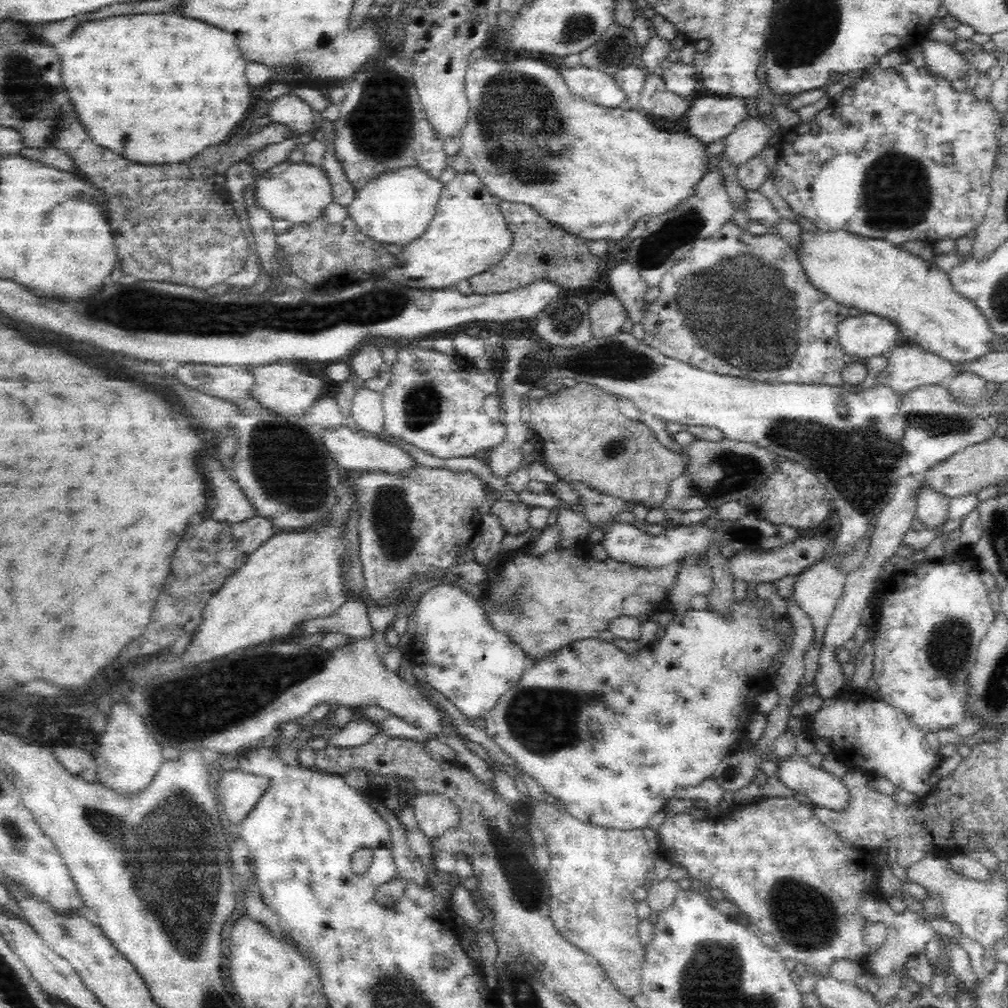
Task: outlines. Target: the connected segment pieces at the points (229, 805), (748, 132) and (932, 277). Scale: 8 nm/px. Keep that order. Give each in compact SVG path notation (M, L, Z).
M222 770L215 794L233 827L254 807L264 790L265 780L258 775L236 770Z
M772 116L768 117L767 123L760 119L748 120L723 140L725 159L738 172L744 164L762 153L772 130L778 130L778 124Z
M801 228L794 238L795 258L805 281L818 292L828 294L835 302L893 318L902 325L908 342L948 360L976 358L989 352L991 334L985 318L965 297L954 289L949 276L934 261L926 262L890 243L862 237L838 228Z

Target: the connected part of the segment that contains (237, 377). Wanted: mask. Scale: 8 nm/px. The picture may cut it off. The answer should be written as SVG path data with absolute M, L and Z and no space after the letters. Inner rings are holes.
M194 361L164 362L164 364L176 379L190 388L226 400L234 400L238 396L243 398L245 390L252 381L250 370L235 365Z

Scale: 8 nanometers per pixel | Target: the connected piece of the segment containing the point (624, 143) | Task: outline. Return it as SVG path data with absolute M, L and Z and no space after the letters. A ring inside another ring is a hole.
M490 56L481 58L471 58L466 63L464 74L462 75L463 91L469 104L469 116L467 126L462 130L460 142L460 154L465 156L469 162L469 171L474 173L490 190L490 192L504 200L510 202L521 202L538 210L542 215L564 224L569 230L578 232L591 241L600 239L622 239L628 234L636 222L637 218L644 214L656 214L669 209L675 202L684 198L690 192L690 185L701 177L702 169L706 164L706 155L704 155L704 146L698 146L687 130L670 134L669 132L654 128L648 116L642 112L632 112L624 110L622 107L610 108L584 100L582 97L576 97L572 94L563 81L552 68L544 66L540 60L510 60L510 62L500 62ZM526 160L542 160L542 174L540 172L528 172L526 168L518 166L518 162Z

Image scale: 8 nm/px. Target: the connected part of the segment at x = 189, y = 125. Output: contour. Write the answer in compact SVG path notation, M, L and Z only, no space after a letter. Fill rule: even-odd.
M162 12L106 18L82 26L72 34L68 46L58 48L64 50L62 77L90 137L130 160L152 166L190 162L206 148L228 140L252 106L252 84L244 76L246 58L238 40L228 30L199 18ZM70 46L82 46L82 50L74 52Z

